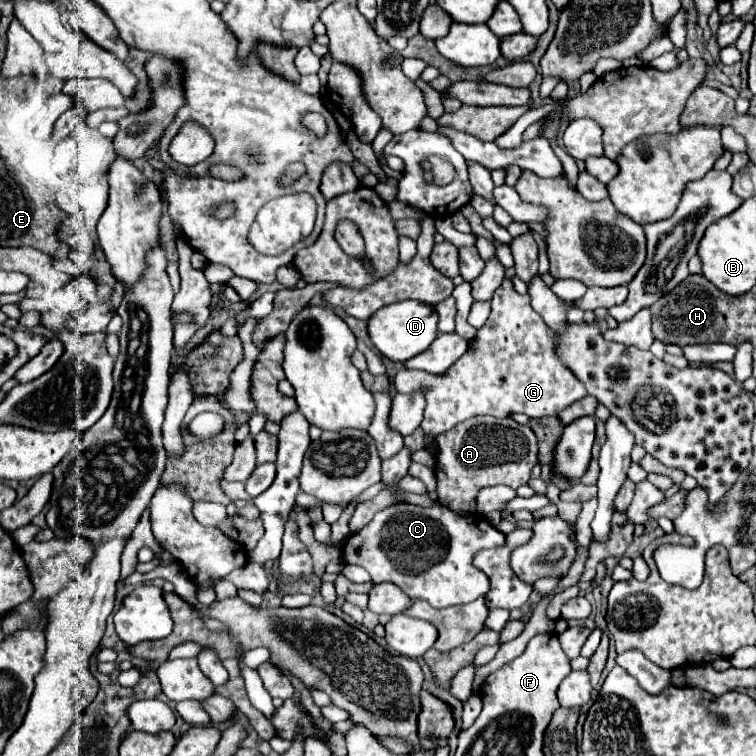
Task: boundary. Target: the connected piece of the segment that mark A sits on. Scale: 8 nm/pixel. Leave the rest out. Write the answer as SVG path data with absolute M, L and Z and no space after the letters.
M471 417L469 421L459 423L451 431L437 435L435 439L435 477L437 477L437 497L447 509L460 515L476 515L477 491L491 485L509 485L513 489L527 483L531 469L537 465L537 437L529 425L519 425L513 419L497 417Z

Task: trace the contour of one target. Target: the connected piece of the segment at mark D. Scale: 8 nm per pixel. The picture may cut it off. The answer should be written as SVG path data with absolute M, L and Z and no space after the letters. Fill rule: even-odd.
M397 301L381 307L375 315L369 317L369 335L373 345L391 361L405 363L407 359L423 353L437 337L437 311L433 305L417 301Z

